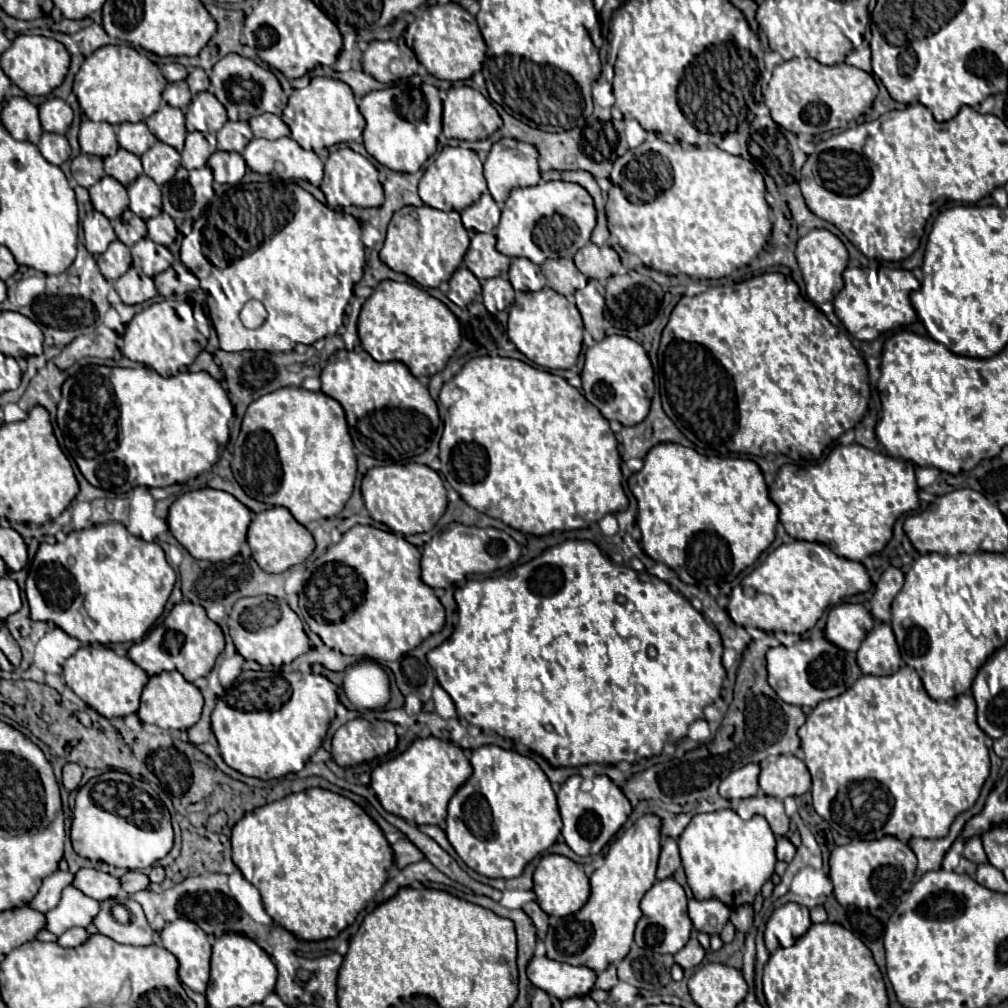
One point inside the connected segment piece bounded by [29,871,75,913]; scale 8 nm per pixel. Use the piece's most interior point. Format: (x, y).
(53, 886)

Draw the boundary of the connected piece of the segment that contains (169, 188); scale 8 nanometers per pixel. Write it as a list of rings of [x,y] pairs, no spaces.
[[[179,167],[175,177],[163,185],[163,211],[175,221],[199,219],[213,197],[213,175],[209,167],[187,171]]]

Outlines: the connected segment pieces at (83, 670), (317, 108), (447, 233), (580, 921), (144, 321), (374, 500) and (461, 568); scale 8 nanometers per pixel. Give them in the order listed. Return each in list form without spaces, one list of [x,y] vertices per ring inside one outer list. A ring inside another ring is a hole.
[[[81,647],[63,665],[63,677],[67,687],[103,717],[125,717],[137,713],[141,691],[149,681],[149,675],[139,665],[135,665],[129,657],[117,655],[109,647]]]
[[[315,77],[307,87],[295,89],[289,97],[289,105],[283,111],[283,121],[289,129],[293,129],[291,137],[301,147],[317,154],[331,145],[361,139],[361,133],[365,129],[365,119],[357,109],[355,97],[351,95],[351,87],[331,77]]]
[[[403,207],[399,209],[387,229],[387,239],[381,249],[381,261],[393,271],[405,273],[421,287],[439,287],[447,283],[451,273],[463,263],[469,247],[469,235],[457,211],[439,211],[433,207]]]
[[[643,815],[629,827],[619,839],[615,839],[605,855],[605,863],[591,875],[591,897],[573,915],[563,919],[551,917],[551,925],[545,937],[547,957],[569,963],[585,965],[593,971],[603,971],[609,963],[621,961],[631,943],[637,921],[641,919],[639,903],[649,887],[655,883],[657,861],[661,853],[661,831],[659,815]]]
[[[163,300],[149,305],[127,323],[123,335],[123,355],[155,369],[161,377],[171,377],[177,375],[179,369],[189,367],[207,342],[207,338],[195,327],[193,308],[188,301]]]
[[[390,463],[369,469],[361,481],[361,493],[369,515],[401,535],[433,529],[447,507],[447,491],[441,477],[431,467],[419,463]]]
[[[461,523],[447,525],[441,533],[433,535],[433,539],[423,547],[423,559],[421,559],[421,579],[425,585],[436,588],[448,588],[461,581],[465,575],[471,573],[493,573],[497,569],[509,567],[519,559],[519,543],[509,537],[505,531],[493,529],[493,527],[467,527]]]

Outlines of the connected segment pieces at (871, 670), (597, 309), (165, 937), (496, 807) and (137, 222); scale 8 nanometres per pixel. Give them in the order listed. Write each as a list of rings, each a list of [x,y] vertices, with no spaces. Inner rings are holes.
[[[877,623],[867,633],[857,651],[857,663],[869,675],[891,675],[901,667],[899,647],[889,623]]]
[[[591,279],[585,289],[579,289],[575,293],[575,301],[577,301],[577,309],[583,317],[585,329],[593,335],[595,341],[601,341],[605,337],[605,331],[603,331],[603,311],[605,311],[603,287]]]
[[[189,919],[167,923],[159,933],[161,945],[171,951],[179,961],[179,979],[191,991],[205,993],[209,981],[211,943],[205,931]]]
[[[483,745],[473,749],[471,755],[473,775],[459,787],[459,791],[449,801],[449,815],[445,819],[445,833],[457,855],[465,861],[469,869],[481,873],[485,877],[519,877],[525,865],[547,847],[551,847],[561,833],[561,815],[557,809],[555,793],[551,789],[549,779],[539,769],[539,765],[519,755],[517,751],[505,751],[497,745]]]
[[[123,211],[121,217],[113,219],[111,221],[119,241],[123,241],[127,247],[131,247],[133,243],[137,243],[139,239],[143,239],[147,235],[147,227],[145,227],[145,221],[139,219],[133,211]]]

